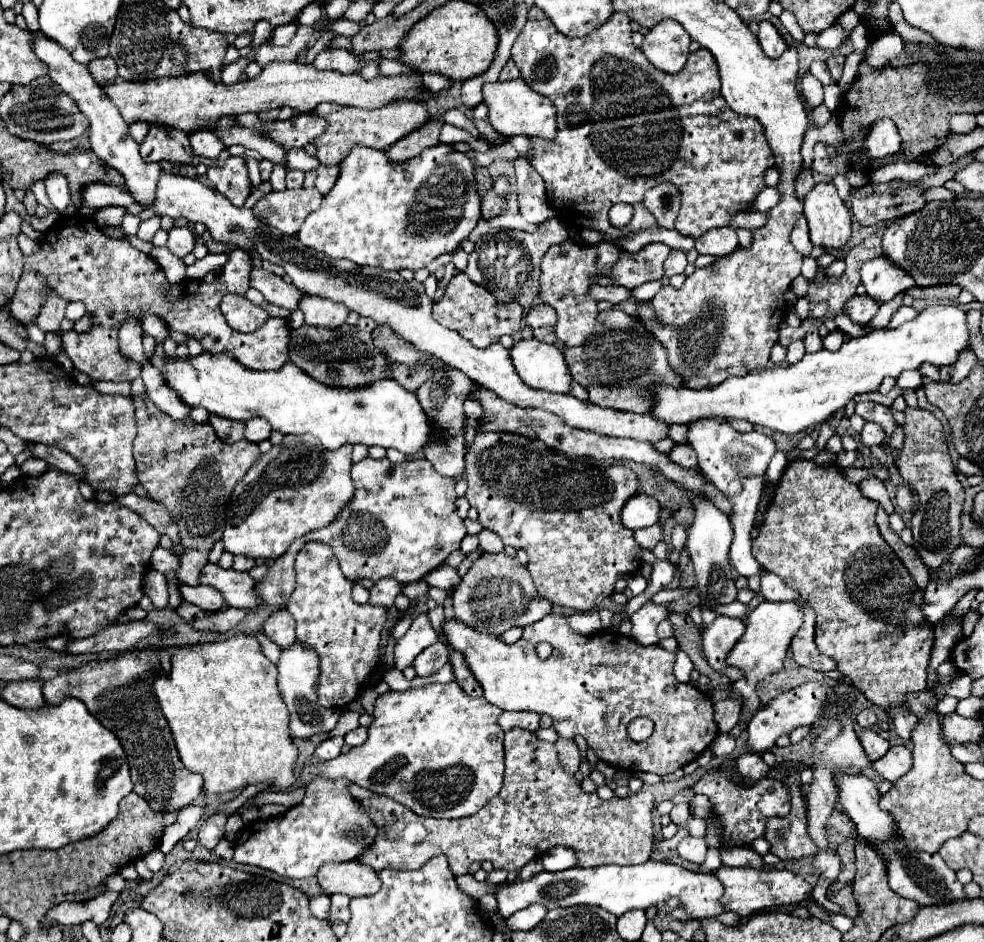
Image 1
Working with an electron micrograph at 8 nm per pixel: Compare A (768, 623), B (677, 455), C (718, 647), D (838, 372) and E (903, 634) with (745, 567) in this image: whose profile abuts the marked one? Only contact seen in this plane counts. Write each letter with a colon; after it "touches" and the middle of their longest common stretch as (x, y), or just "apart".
A: apart
B: touches (694, 451)
C: apart
D: touches (707, 417)
E: touches (751, 548)

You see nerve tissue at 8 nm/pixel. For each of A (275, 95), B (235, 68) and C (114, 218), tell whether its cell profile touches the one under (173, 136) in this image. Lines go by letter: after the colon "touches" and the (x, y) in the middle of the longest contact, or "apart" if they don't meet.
A: touches (176, 127)
B: apart
C: apart

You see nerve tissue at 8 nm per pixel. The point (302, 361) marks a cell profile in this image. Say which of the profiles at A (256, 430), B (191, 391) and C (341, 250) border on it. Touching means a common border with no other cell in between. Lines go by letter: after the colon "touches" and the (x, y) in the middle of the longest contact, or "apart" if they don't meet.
A: apart
B: touches (333, 386)
C: apart

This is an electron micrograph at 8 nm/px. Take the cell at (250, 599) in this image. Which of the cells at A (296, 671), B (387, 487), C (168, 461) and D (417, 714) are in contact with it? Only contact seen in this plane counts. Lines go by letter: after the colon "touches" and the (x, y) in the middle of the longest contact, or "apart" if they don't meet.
A: apart
B: touches (260, 593)
C: touches (200, 572)
D: apart

